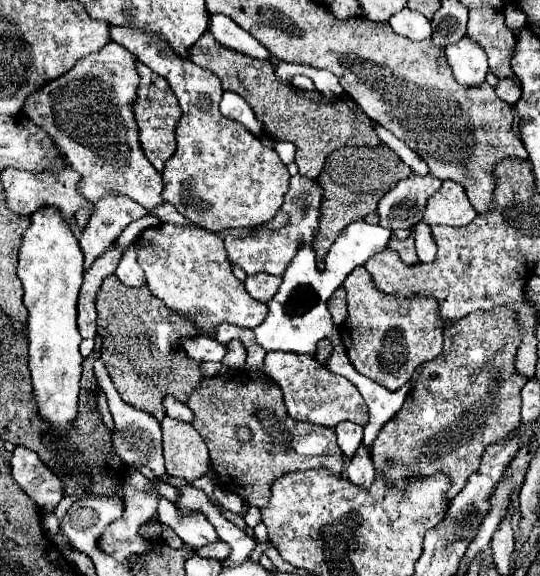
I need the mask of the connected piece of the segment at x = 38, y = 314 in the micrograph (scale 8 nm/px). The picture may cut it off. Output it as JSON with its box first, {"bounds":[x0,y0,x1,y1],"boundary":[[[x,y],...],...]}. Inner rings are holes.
{"bounds":[17,207,83,429],"boundary":[[[43,207],[31,215],[31,225],[21,239],[17,275],[23,283],[23,303],[29,311],[29,369],[39,413],[51,425],[67,429],[77,415],[83,363],[79,353],[81,335],[77,331],[77,293],[83,279],[83,253],[71,225],[55,207]]]}

